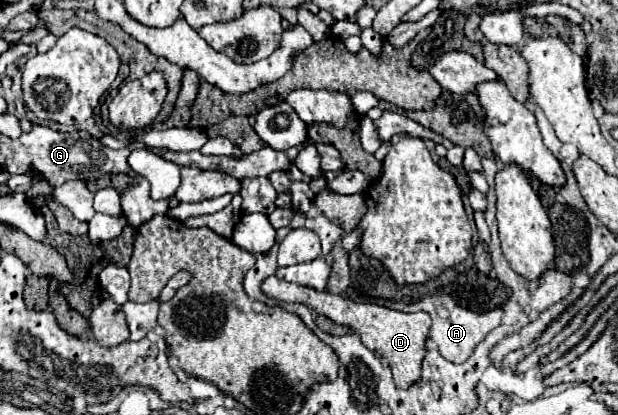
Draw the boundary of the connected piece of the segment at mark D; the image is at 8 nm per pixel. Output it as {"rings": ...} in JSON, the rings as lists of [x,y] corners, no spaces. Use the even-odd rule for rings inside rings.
{"rings":[[[270,276],[262,284],[262,290],[264,290],[264,294],[268,294],[280,302],[302,302],[308,308],[314,308],[318,314],[324,314],[332,322],[350,326],[354,332],[360,334],[366,348],[380,352],[388,360],[398,388],[408,388],[410,384],[414,384],[420,378],[420,364],[422,364],[422,358],[426,352],[424,342],[426,342],[428,330],[430,330],[430,316],[426,312],[408,312],[406,314],[406,312],[398,312],[398,310],[392,310],[386,306],[378,306],[378,304],[354,302],[346,296],[330,294],[326,290],[320,292],[320,290],[314,290],[308,286],[280,280],[276,276]]]}

